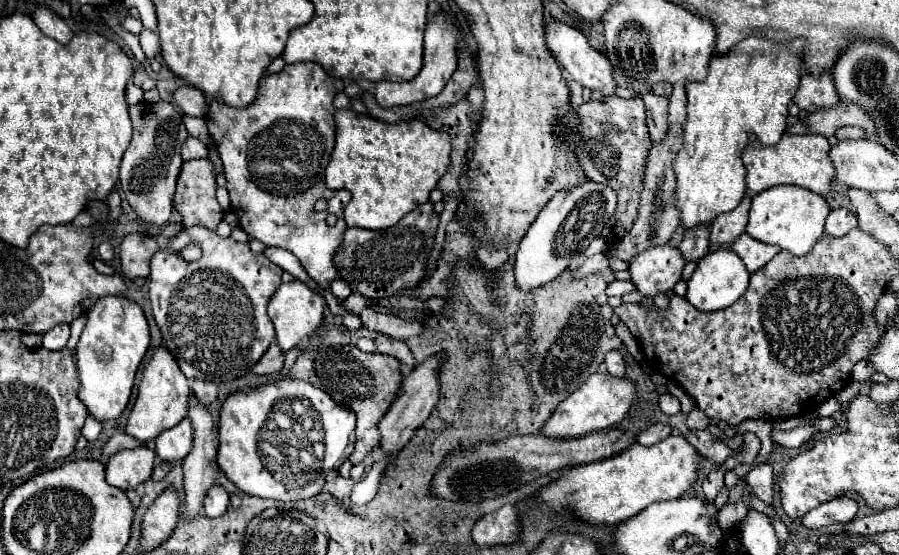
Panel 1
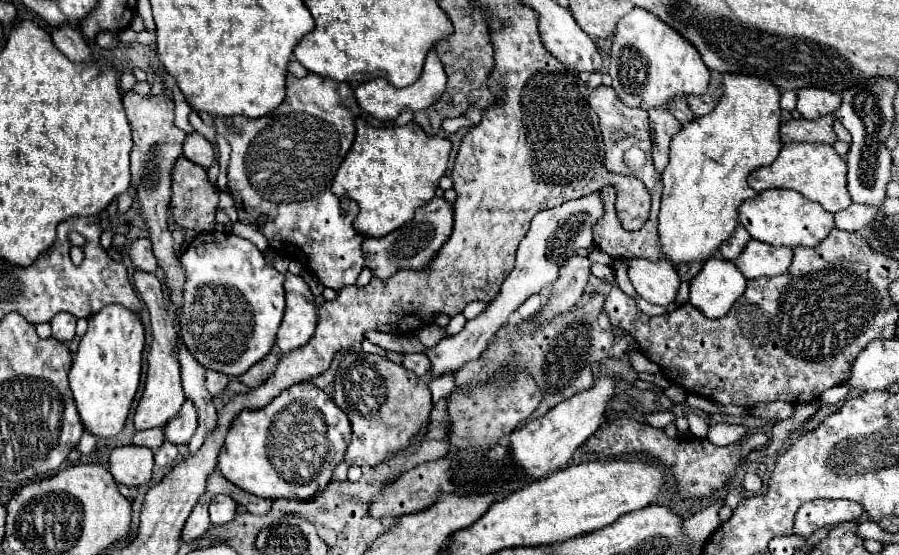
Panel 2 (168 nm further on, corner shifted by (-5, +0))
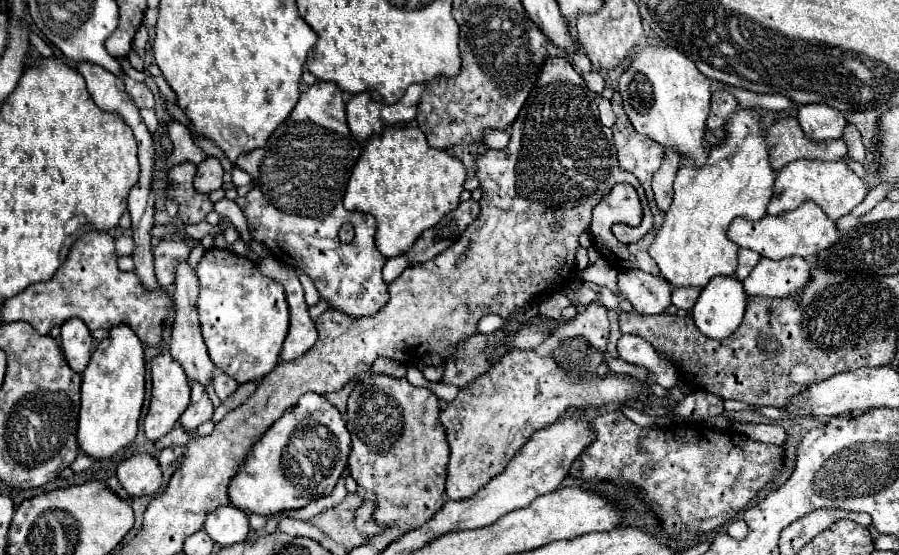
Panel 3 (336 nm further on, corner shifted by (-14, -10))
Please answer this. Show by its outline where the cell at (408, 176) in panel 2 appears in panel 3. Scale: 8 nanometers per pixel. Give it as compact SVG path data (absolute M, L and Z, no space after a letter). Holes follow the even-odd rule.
M388 127L366 141L362 155L352 169L344 207L348 211L374 215L378 223L378 251L384 257L396 257L406 253L422 231L434 227L446 213L458 207L464 181L466 167L462 161L450 157L446 151L432 149L418 127Z

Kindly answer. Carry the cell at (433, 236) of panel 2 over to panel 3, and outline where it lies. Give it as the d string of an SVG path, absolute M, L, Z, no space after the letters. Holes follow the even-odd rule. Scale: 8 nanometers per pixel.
M474 199L462 201L456 211L448 213L436 227L426 229L418 241L414 243L414 247L406 253L412 261L412 265L416 263L424 263L434 259L438 253L446 251L452 243L456 243L460 239L460 235L466 231L466 227L470 227L480 213L480 203Z

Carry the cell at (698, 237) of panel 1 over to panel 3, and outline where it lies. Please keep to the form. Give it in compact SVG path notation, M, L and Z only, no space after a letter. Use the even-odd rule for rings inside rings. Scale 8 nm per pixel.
M684 287L682 291L672 291L672 305L678 307L680 311L690 311L690 307L696 303L698 295L700 295L700 291L694 291L694 287L692 289Z

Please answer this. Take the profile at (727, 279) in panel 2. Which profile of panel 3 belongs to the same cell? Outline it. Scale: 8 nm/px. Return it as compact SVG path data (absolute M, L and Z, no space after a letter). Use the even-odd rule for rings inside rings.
M712 279L692 307L696 327L712 339L724 339L734 333L746 309L746 293L738 279Z

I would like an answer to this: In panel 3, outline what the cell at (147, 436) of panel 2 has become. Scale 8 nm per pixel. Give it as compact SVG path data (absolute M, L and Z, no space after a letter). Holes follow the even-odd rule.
M176 425L168 435L164 435L160 441L156 441L156 447L166 449L166 447L174 447L174 445L186 445L188 439L192 439L192 433L188 435L188 431L184 431L180 425Z

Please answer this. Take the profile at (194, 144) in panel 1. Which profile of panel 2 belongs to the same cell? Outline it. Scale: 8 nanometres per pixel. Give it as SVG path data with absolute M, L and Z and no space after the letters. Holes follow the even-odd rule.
M199 133L187 135L185 145L183 145L183 155L189 161L193 161L193 163L197 163L197 165L201 165L205 169L209 169L215 163L213 145L203 135L199 135Z

